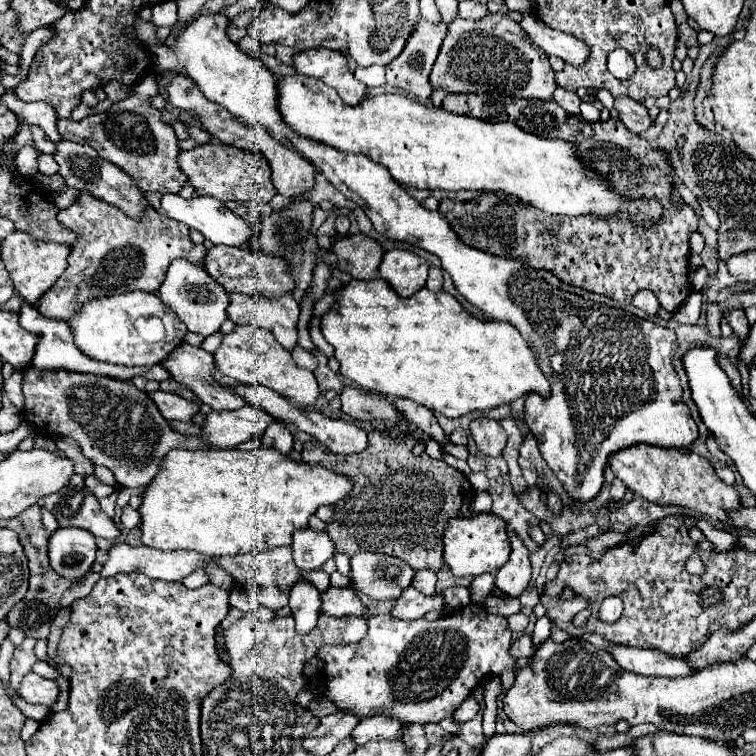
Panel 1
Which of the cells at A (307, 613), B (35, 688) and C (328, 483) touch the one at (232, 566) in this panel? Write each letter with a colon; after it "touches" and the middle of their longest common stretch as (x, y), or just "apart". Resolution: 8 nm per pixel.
A: touches (290, 589)
B: apart
C: touches (253, 552)

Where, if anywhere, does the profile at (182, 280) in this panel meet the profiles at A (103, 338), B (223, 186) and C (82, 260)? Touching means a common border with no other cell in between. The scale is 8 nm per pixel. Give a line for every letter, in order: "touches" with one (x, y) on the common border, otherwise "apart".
A: touches (173, 311)
B: apart
C: touches (170, 265)

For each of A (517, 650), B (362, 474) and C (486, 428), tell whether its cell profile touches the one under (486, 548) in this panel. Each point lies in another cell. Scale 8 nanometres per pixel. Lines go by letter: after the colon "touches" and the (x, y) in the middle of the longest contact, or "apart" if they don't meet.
A: apart
B: touches (442, 537)
C: apart

